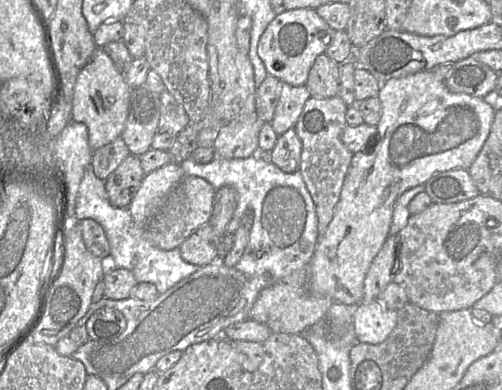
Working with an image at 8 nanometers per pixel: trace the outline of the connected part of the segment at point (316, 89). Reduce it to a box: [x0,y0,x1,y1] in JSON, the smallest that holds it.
[305,53,340,98]

